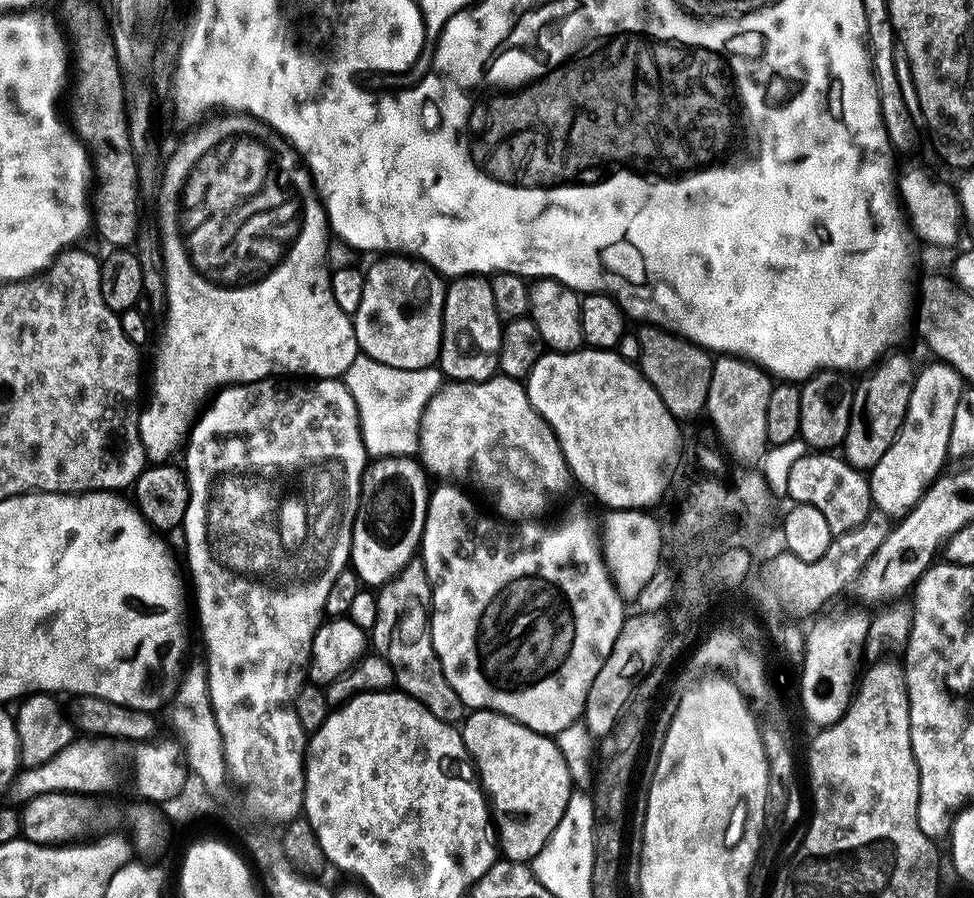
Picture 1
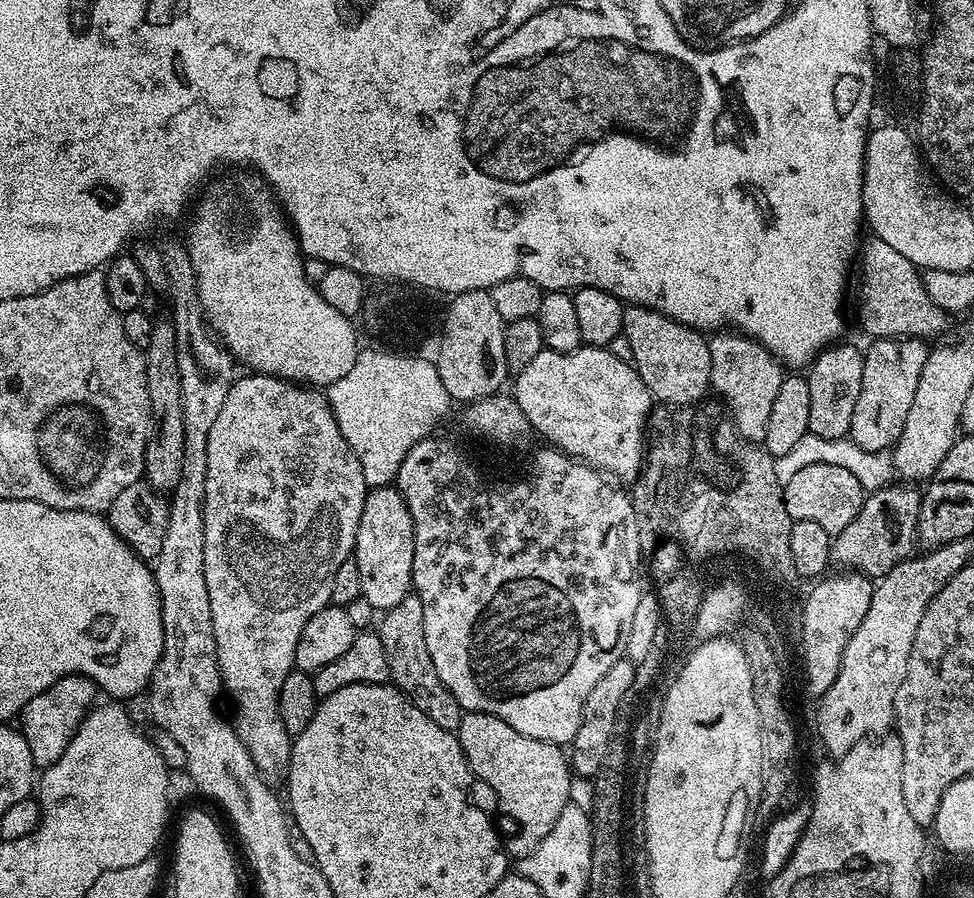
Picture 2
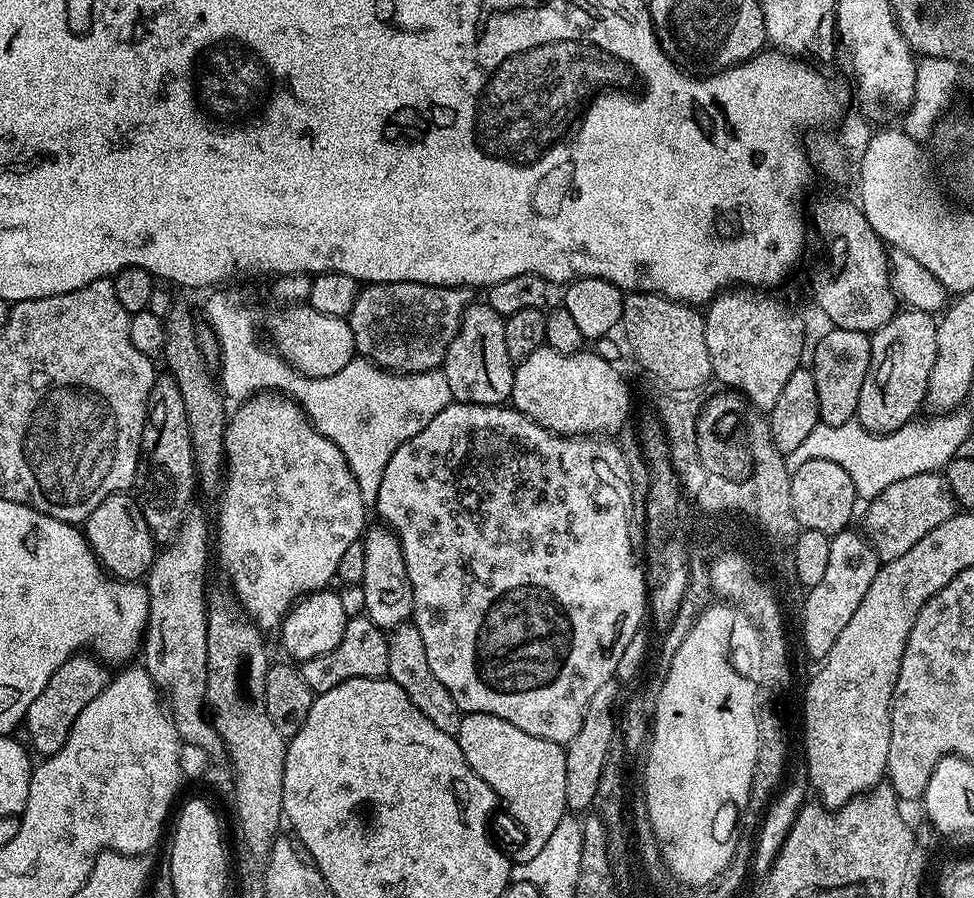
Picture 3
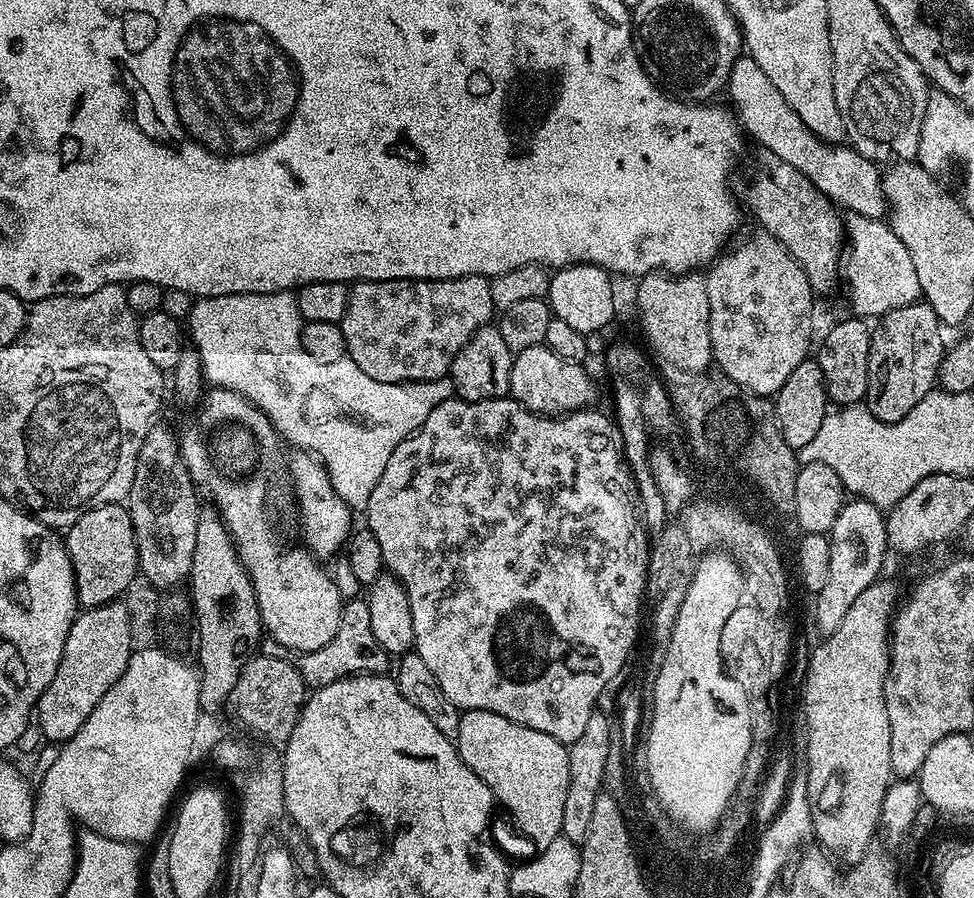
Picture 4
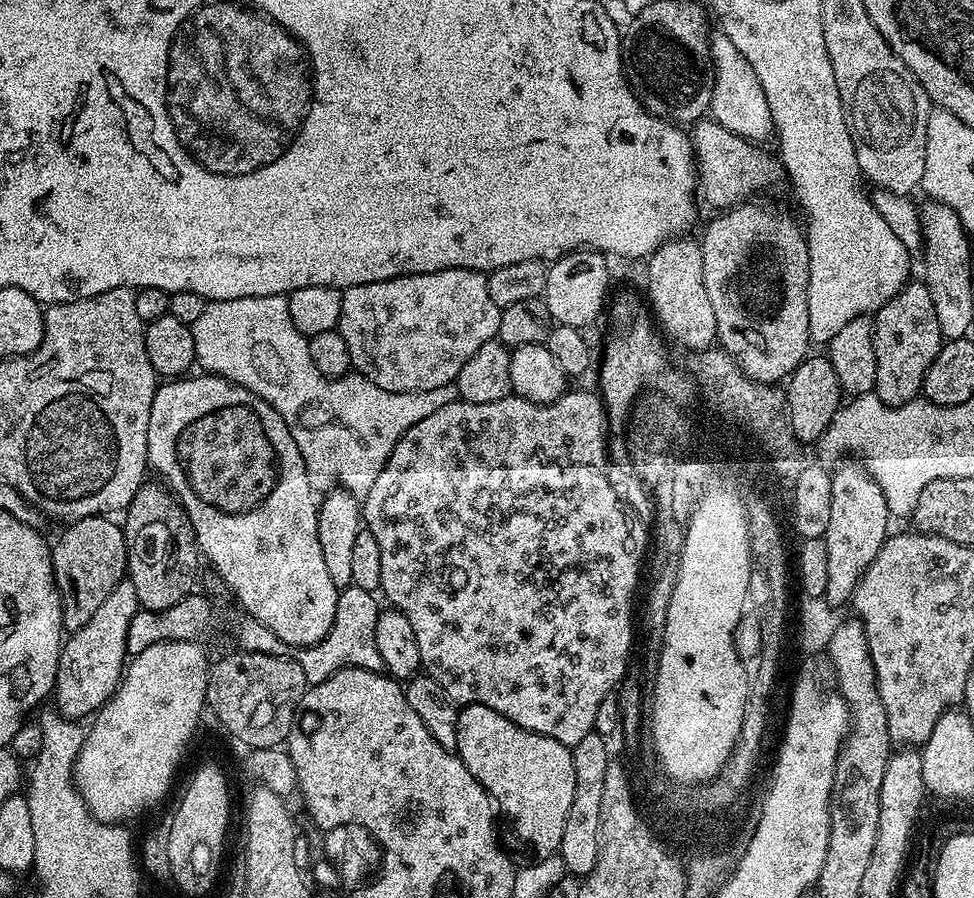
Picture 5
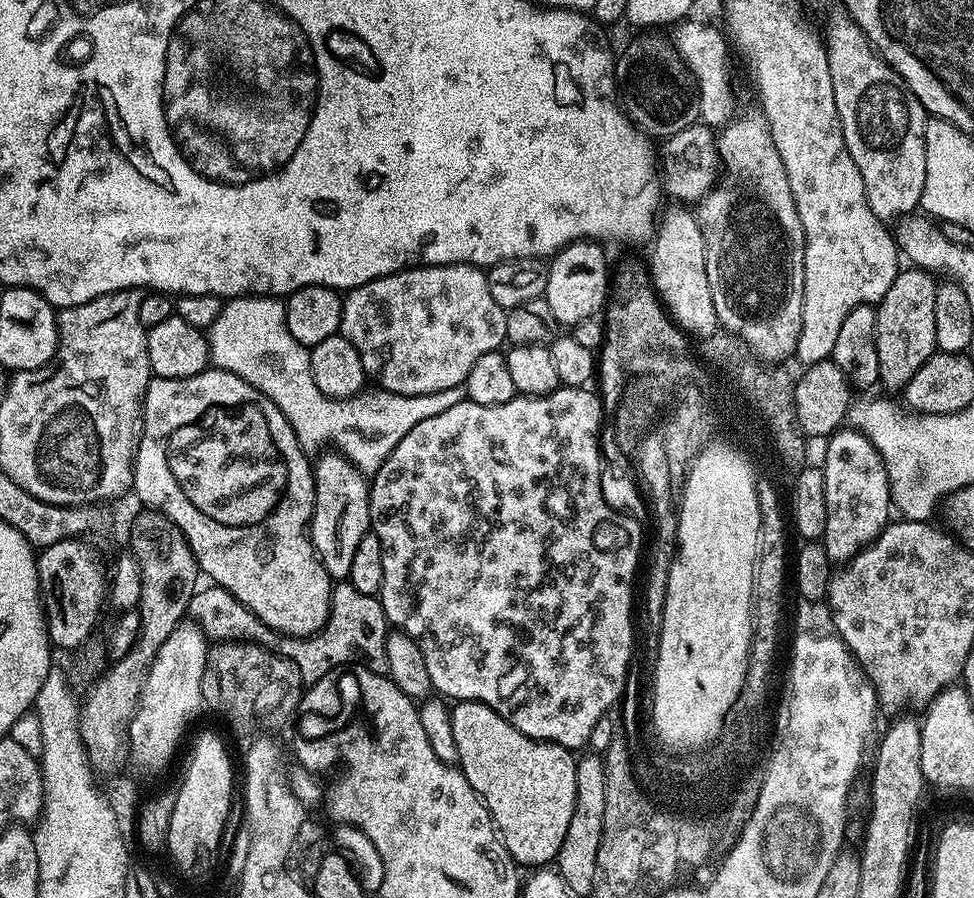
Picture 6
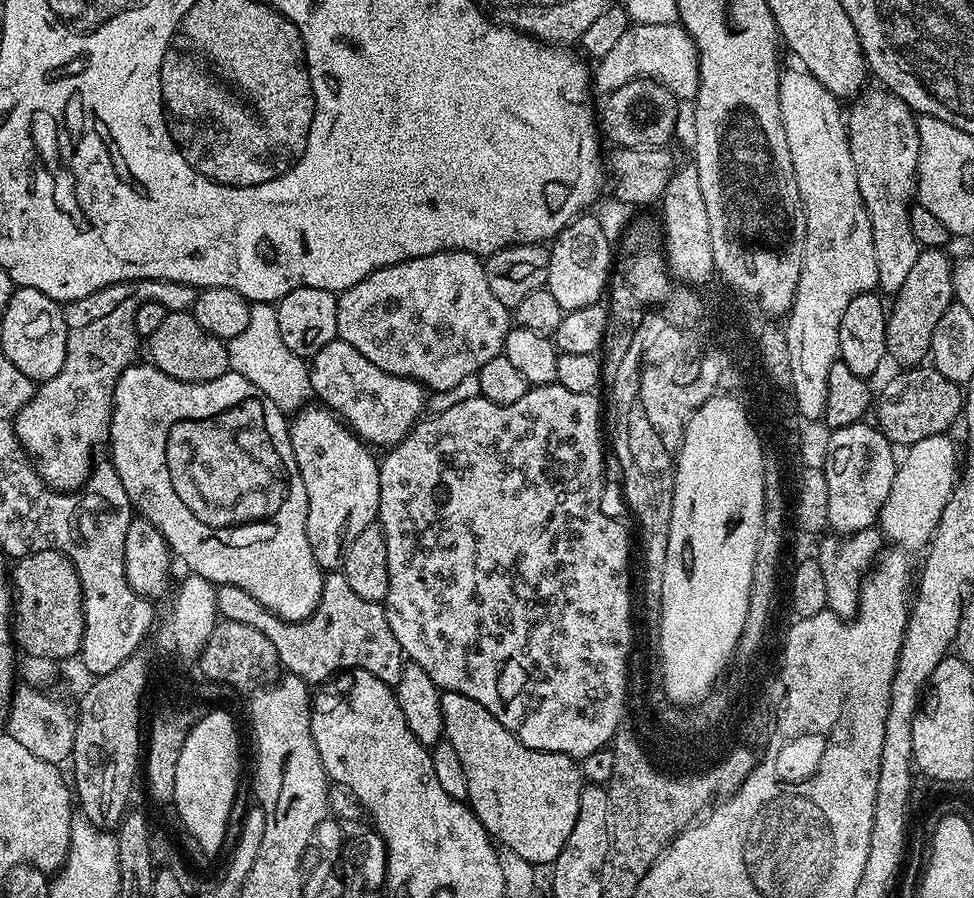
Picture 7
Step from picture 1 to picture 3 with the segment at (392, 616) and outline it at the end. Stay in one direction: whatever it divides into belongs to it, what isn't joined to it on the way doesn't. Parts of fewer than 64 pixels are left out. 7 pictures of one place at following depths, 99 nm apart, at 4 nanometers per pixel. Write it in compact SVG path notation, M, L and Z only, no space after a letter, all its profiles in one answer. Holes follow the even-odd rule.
M414 622L399 624L387 633L387 637L390 654L387 679L402 686L410 702L414 702L414 706L418 706L418 710L422 710L422 714L426 714L426 718L430 718L430 722L438 726L438 730L446 730L446 734L455 736L462 715L460 707L456 705L454 698L450 698L450 690L446 690L446 686L442 686L438 678L434 678L434 670L430 670L430 661L426 659L426 645L422 642L422 634L418 634L418 626Z

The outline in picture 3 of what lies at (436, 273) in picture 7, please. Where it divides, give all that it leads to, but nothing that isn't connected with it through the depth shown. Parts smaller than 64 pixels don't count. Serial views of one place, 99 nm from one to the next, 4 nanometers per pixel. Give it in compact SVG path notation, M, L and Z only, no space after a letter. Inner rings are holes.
M418 282L397 284L369 284L361 287L354 302L354 310L346 317L354 334L357 353L389 372L430 372L439 369L446 358L446 350L460 329L464 311L473 303L474 292L470 288L430 286Z

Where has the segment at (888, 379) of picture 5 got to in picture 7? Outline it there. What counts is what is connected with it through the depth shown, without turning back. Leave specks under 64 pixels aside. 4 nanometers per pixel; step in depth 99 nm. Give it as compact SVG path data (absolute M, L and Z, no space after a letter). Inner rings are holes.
M925 247L918 254L918 262L914 262L910 274L906 274L902 290L894 294L896 301L887 309L886 346L888 356L896 359L900 366L923 365L931 353L934 326L938 326L938 318L942 318L954 303L952 270L953 265L944 261L938 249Z

